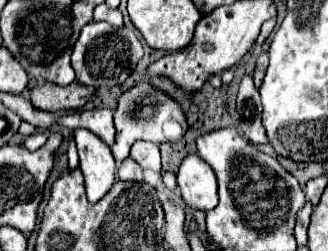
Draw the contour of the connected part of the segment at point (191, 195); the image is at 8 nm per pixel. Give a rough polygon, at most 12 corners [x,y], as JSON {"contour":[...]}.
{"contour":[[198,154],[178,170],[178,190],[192,210],[218,204],[216,176]]}

